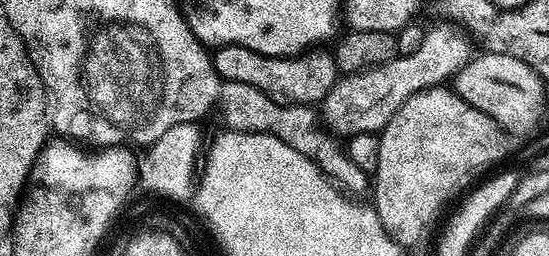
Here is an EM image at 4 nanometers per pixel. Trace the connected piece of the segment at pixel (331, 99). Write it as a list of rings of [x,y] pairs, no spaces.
[[[440,23],[428,29],[423,46],[419,46],[415,54],[397,56],[391,62],[383,62],[374,68],[342,75],[319,105],[324,127],[337,138],[380,133],[407,98],[424,88],[435,88],[452,81],[459,69],[471,59],[471,40],[456,24]]]

